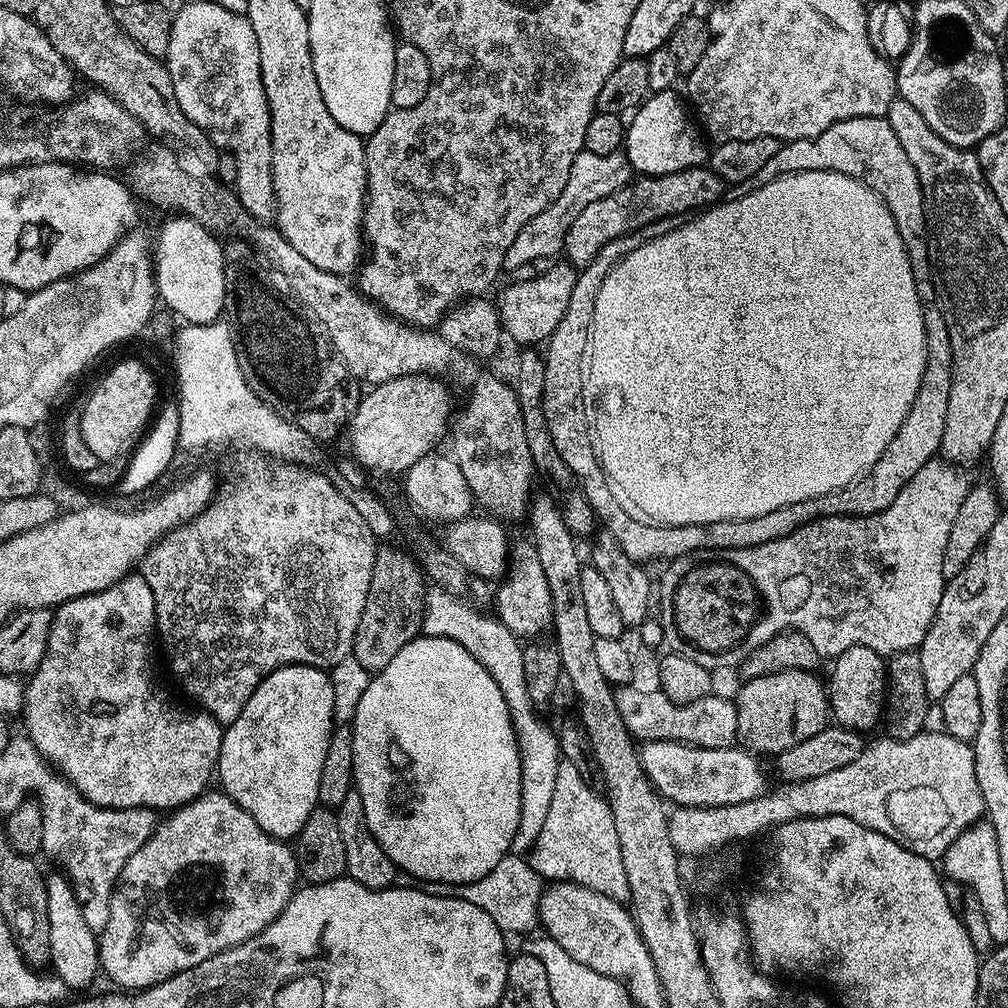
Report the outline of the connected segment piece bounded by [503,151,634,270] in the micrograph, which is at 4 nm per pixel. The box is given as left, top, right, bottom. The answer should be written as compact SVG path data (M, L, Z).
M582 151L574 158L574 166L570 166L570 178L566 178L566 186L562 186L562 194L542 210L542 214L534 214L522 230L518 230L518 238L510 242L506 250L503 267L513 270L518 266L534 262L534 258L555 257L564 246L564 239L578 214L590 206L590 202L598 202L598 198L606 198L606 194L614 194L614 190L624 187L633 179L634 171L623 151L614 154L590 154Z

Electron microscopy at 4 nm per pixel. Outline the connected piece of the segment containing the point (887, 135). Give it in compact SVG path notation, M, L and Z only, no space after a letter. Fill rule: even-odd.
M882 116L850 118L842 122L834 122L834 126L822 130L822 134L812 138L798 138L781 143L774 158L771 158L766 166L762 166L744 183L731 185L731 195L733 197L744 196L779 176L810 170L846 174L870 186L870 190L874 190L884 199L885 206L894 218L894 226L898 226L898 234L902 234L902 242L906 246L906 254L914 270L918 298L922 302L935 301L936 285L933 283L933 273L930 271L928 227L924 217L922 186L918 182L914 162L906 158L906 150L902 150L902 142L898 142L894 130L890 130L888 119Z

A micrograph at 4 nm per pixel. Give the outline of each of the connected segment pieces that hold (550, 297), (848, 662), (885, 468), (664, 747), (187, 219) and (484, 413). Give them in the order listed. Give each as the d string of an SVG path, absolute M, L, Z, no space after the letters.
M556 262L550 270L534 279L511 281L500 298L496 300L497 312L505 335L508 335L520 346L538 346L547 341L557 329L570 302L574 290L577 269L566 262Z
M851 647L833 659L832 672L826 691L829 695L829 711L835 723L844 728L866 732L879 723L883 711L886 690L886 662L880 653L869 647Z
M938 306L925 307L924 326L926 368L922 374L922 386L918 386L918 394L898 434L894 434L894 442L886 446L882 458L878 458L878 462L874 462L874 466L870 466L859 480L854 480L830 494L806 498L806 502L794 502L779 510L770 510L770 514L758 514L758 518L672 526L665 531L668 532L664 536L665 542L672 548L680 548L676 550L691 549L693 552L701 552L703 548L762 546L762 542L774 542L774 538L786 538L786 534L794 534L794 530L820 519L821 516L869 516L886 510L886 506L890 506L890 502L898 498L898 490L902 490L902 486L910 482L910 478L914 478L914 474L918 474L918 470L922 470L922 466L926 466L926 462L930 462L939 453L942 434L946 430L946 410L950 406L952 381L952 351L944 311Z
M650 740L639 745L640 765L665 801L685 808L709 808L758 798L766 791L764 772L753 753L740 746L699 748L693 744Z
M173 215L154 236L154 275L156 295L172 312L181 316L181 321L190 324L215 324L224 312L224 250L213 233L204 228L191 216Z
M496 376L478 377L464 409L461 412L459 409L451 421L451 440L451 455L462 470L462 478L466 478L475 503L489 508L497 517L516 520L520 516L521 519L534 492L534 467L515 387Z

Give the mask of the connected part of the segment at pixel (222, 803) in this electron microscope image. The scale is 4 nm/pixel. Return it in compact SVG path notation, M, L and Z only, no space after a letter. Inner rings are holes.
M205 791L204 795L197 796L190 803L175 809L169 815L172 816L169 820L161 819L150 834L148 841L130 856L122 874L116 879L116 889L112 891L110 898L110 919L106 921L104 931L99 933L98 943L100 946L100 967L103 975L105 977L108 975L120 987L117 989L149 988L160 984L176 972L190 970L194 966L198 966L198 962L206 962L206 958L214 958L214 954L229 952L234 946L238 946L252 936L257 936L262 930L266 930L266 926L270 926L270 922L274 922L278 918L278 914L282 914L282 910L290 903L292 896L298 890L295 851L285 841L277 840L270 834L266 834L266 831L262 830L262 826L258 826L258 822L254 822L254 818L250 818L250 814L246 814L246 810L242 810L242 806L238 806L224 795L223 791L212 791Z

